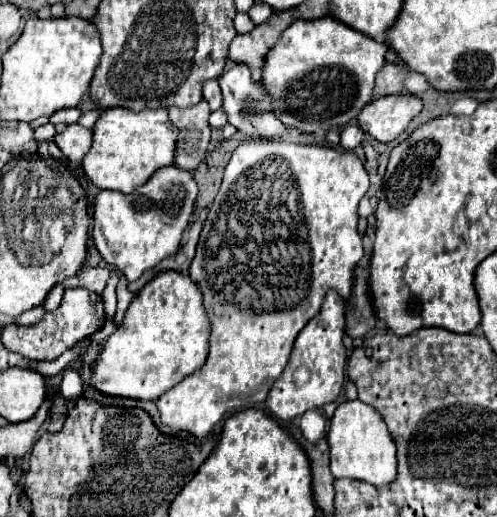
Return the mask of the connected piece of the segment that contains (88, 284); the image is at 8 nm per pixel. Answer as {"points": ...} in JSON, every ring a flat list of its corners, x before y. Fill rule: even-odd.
{"points":[[83,266,83,270,75,278,69,278,69,280,63,282,63,288,65,290,69,290,69,288,85,288,89,292,101,294,107,280,109,280,109,270,105,270,101,266,97,266,97,268]]}

